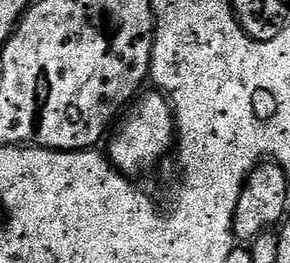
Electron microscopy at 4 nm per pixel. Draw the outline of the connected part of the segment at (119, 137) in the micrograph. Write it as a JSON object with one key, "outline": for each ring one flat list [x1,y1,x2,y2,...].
{"outline":[[140,93,130,103,129,109,122,115,121,121,114,127,109,138,111,165,119,173,128,176,136,176,135,174,141,173,142,170,153,169,166,154,168,157,173,150,175,115,171,113,170,101,162,93,147,93]]}

